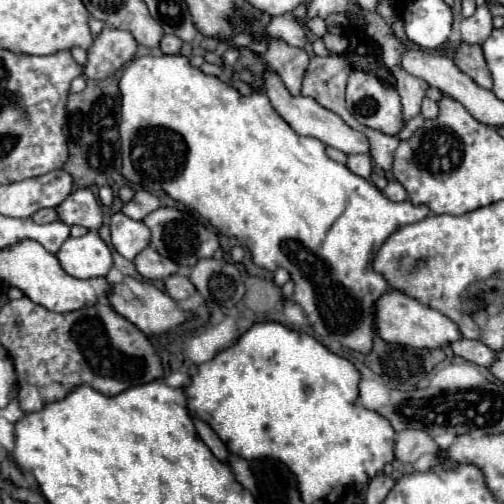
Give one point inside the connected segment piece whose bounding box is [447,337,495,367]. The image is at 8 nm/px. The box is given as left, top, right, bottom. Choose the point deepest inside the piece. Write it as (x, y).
(474, 351)

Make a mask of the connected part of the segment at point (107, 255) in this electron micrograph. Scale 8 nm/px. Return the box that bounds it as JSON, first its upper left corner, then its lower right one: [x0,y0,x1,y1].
[57,231,113,279]

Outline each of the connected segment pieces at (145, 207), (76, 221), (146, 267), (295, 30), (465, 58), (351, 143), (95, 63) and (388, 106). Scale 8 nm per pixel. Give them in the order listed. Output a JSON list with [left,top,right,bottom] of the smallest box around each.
[[121,189,159,221],[57,189,103,229],[133,247,177,279],[265,17,305,47],[453,43,493,89],[237,47,369,153],[83,27,137,79],[347,71,403,135]]

